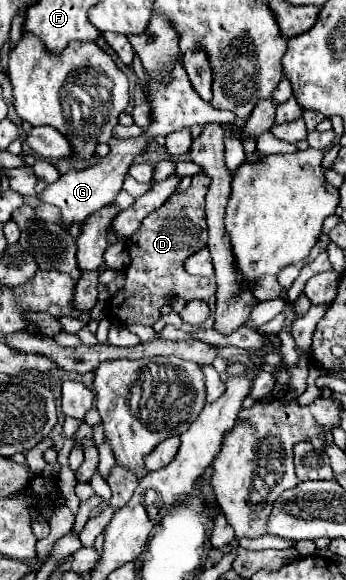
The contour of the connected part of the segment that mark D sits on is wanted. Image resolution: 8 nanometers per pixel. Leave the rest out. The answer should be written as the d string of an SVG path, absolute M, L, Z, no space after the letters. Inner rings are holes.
M194 174L192 182L184 194L172 194L168 198L168 202L164 202L164 206L160 206L158 210L148 214L144 218L140 230L136 230L136 234L132 234L132 238L128 242L128 252L130 252L132 262L126 268L126 286L110 300L110 314L114 314L118 322L122 322L126 326L128 324L152 326L158 318L172 322L168 314L174 310L174 326L180 330L186 330L186 332L196 332L198 330L196 326L184 324L178 316L178 312L186 306L186 302L190 302L194 298L208 302L210 310L214 314L214 310L216 310L216 282L204 280L198 276L188 276L188 272L182 270L182 264L190 254L196 254L196 250L202 250L208 246L208 226L206 226L206 216L204 216L204 194L208 190L208 184L210 184L210 178L206 174ZM168 294L176 294L178 300L174 300L174 304L172 304L172 300L168 300Z

